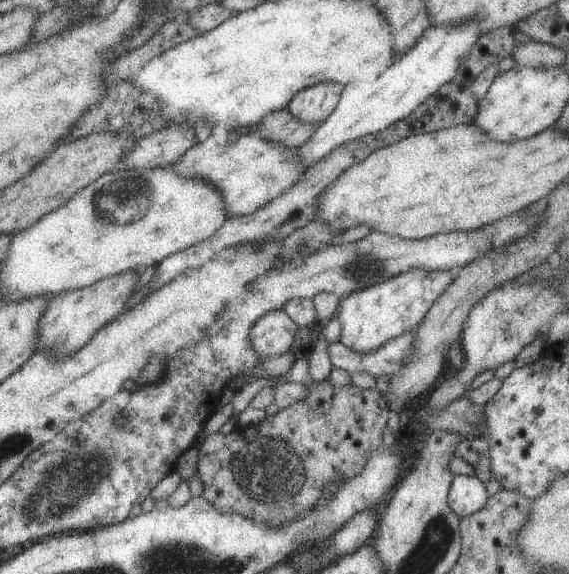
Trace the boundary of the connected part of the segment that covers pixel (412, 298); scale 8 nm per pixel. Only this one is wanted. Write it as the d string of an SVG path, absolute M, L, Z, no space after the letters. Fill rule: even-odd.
M407 269L373 286L364 286L340 299L336 310L340 326L339 341L348 349L366 353L385 344L403 331L418 326L424 314L452 281L448 270Z

